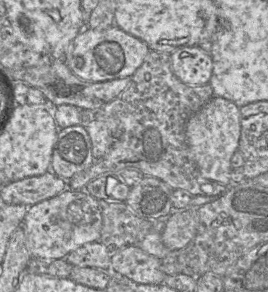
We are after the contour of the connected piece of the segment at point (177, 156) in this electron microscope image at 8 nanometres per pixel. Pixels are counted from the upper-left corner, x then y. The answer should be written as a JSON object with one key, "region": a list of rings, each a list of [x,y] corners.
{"region":[[[150,50],[142,65],[131,76],[128,87],[117,98],[92,112],[93,118],[107,125],[112,136],[112,145],[102,158],[95,160],[86,170],[70,178],[67,181],[67,189],[84,190],[89,182],[106,173],[117,173],[125,168],[134,168],[144,176],[158,178],[173,190],[182,189],[192,196],[222,195],[227,189],[226,186],[202,177],[191,158],[186,140],[188,119],[213,96],[213,89],[209,83],[190,86],[181,82],[172,72],[170,54]]]}

